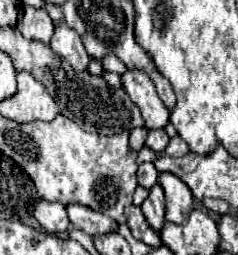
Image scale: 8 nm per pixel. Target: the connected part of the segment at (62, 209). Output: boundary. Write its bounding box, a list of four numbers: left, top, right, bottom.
[34,200,68,232]

